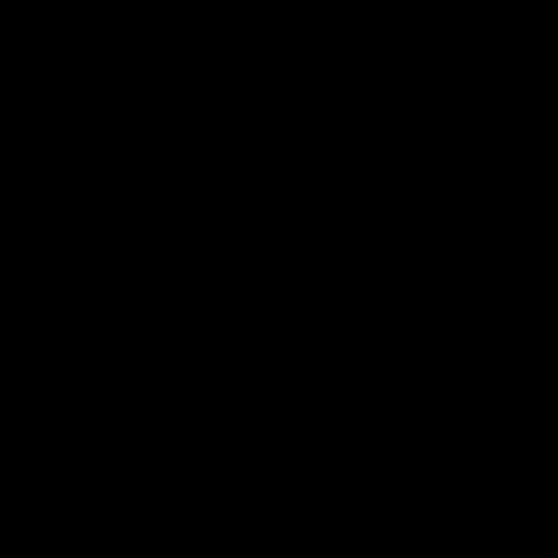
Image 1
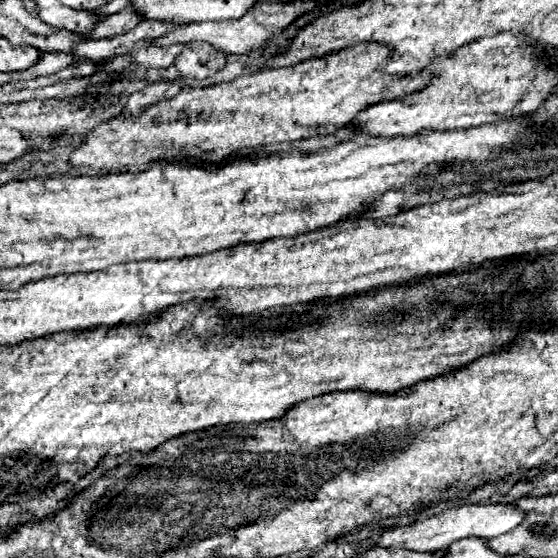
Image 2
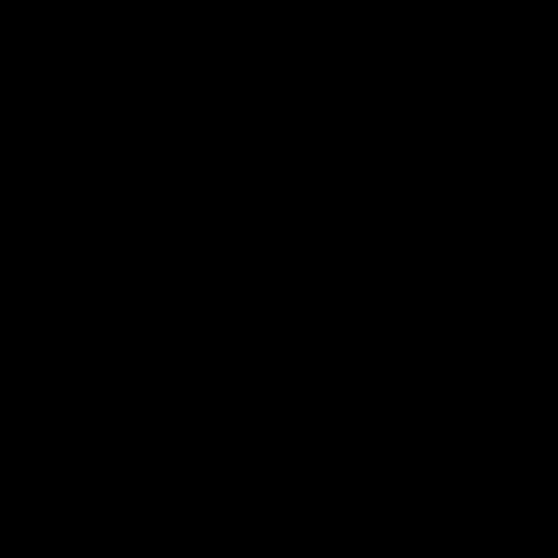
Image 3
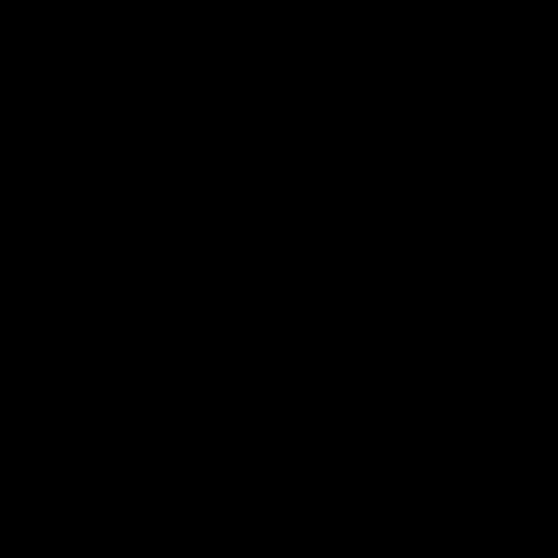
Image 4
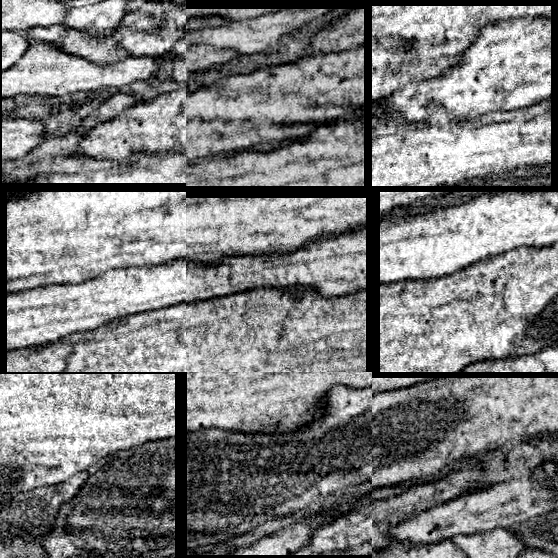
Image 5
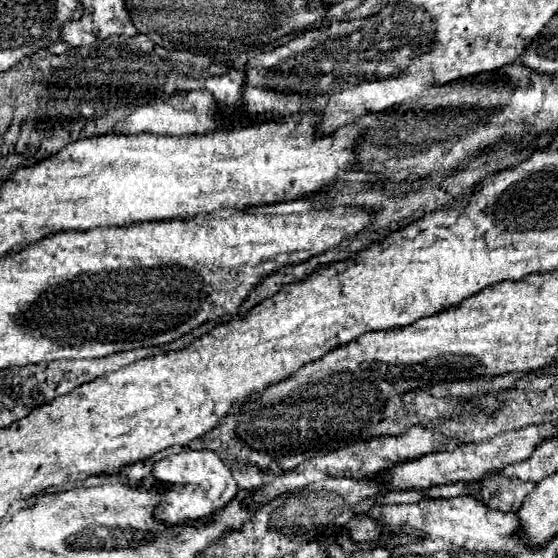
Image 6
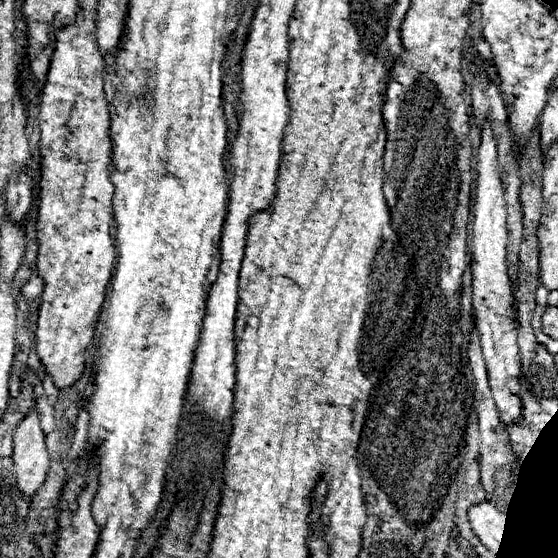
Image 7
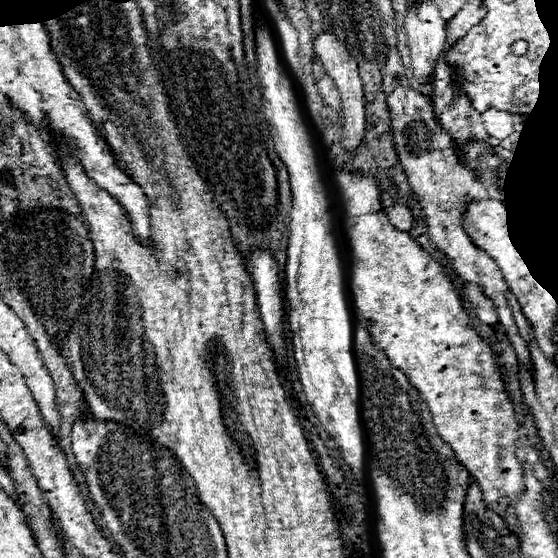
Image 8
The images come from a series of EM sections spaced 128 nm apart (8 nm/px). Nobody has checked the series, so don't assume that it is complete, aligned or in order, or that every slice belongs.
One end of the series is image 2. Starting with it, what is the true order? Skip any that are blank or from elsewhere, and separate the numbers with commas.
2, 5, 7, 8, 6

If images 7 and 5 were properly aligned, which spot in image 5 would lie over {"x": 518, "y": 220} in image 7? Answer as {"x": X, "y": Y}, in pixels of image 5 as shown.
{"x": 411, "y": 528}

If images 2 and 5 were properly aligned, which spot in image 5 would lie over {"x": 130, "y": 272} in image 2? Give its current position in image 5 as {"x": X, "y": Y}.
{"x": 122, "y": 276}

